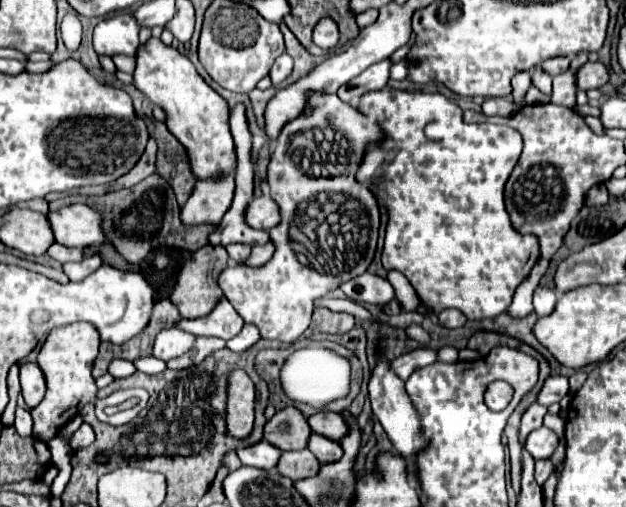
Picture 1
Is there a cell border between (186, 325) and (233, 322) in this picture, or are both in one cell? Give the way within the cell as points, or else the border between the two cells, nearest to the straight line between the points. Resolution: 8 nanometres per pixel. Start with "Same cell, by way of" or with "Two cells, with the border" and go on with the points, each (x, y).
Same cell, by way of (211, 327)

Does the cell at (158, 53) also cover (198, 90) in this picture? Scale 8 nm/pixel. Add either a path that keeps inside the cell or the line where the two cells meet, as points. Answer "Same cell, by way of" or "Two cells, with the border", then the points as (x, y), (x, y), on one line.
Same cell, by way of (178, 73)

